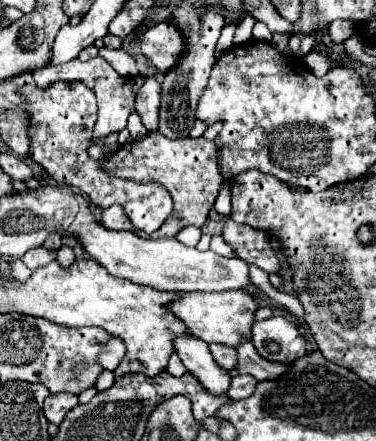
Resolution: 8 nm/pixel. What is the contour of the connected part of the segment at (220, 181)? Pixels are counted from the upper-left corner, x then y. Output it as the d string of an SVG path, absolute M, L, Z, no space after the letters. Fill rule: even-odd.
M150 132L144 140L128 142L120 146L108 160L104 160L104 168L120 178L138 180L138 182L158 182L162 184L172 200L174 210L166 218L166 222L150 236L164 238L176 236L178 230L186 226L204 226L210 208L214 206L220 190L224 188L224 176L218 166L218 146L204 138L166 138L160 132Z

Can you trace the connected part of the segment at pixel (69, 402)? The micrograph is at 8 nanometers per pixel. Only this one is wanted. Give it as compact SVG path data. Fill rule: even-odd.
M50 394L44 402L44 414L50 422L60 424L68 410L72 410L78 404L76 394Z

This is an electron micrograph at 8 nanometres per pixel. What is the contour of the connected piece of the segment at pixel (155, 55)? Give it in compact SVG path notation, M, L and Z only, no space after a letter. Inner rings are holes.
M160 22L148 28L146 34L140 38L140 46L142 46L142 54L160 72L168 72L168 68L174 68L186 48L180 30L170 22Z

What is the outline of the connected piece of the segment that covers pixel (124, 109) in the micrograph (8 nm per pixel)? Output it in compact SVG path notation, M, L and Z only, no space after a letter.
M96 56L96 58L90 58L86 62L82 60L70 60L66 64L58 64L58 66L46 66L42 70L36 70L34 74L34 80L40 88L46 88L48 84L52 84L54 80L78 80L82 84L86 84L92 92L96 92L96 98L98 98L98 122L96 122L96 128L94 128L94 138L104 138L112 132L120 132L126 128L128 124L128 116L134 112L134 98L136 94L132 92L132 84L134 84L134 78L128 78L128 76L120 76L104 58Z

